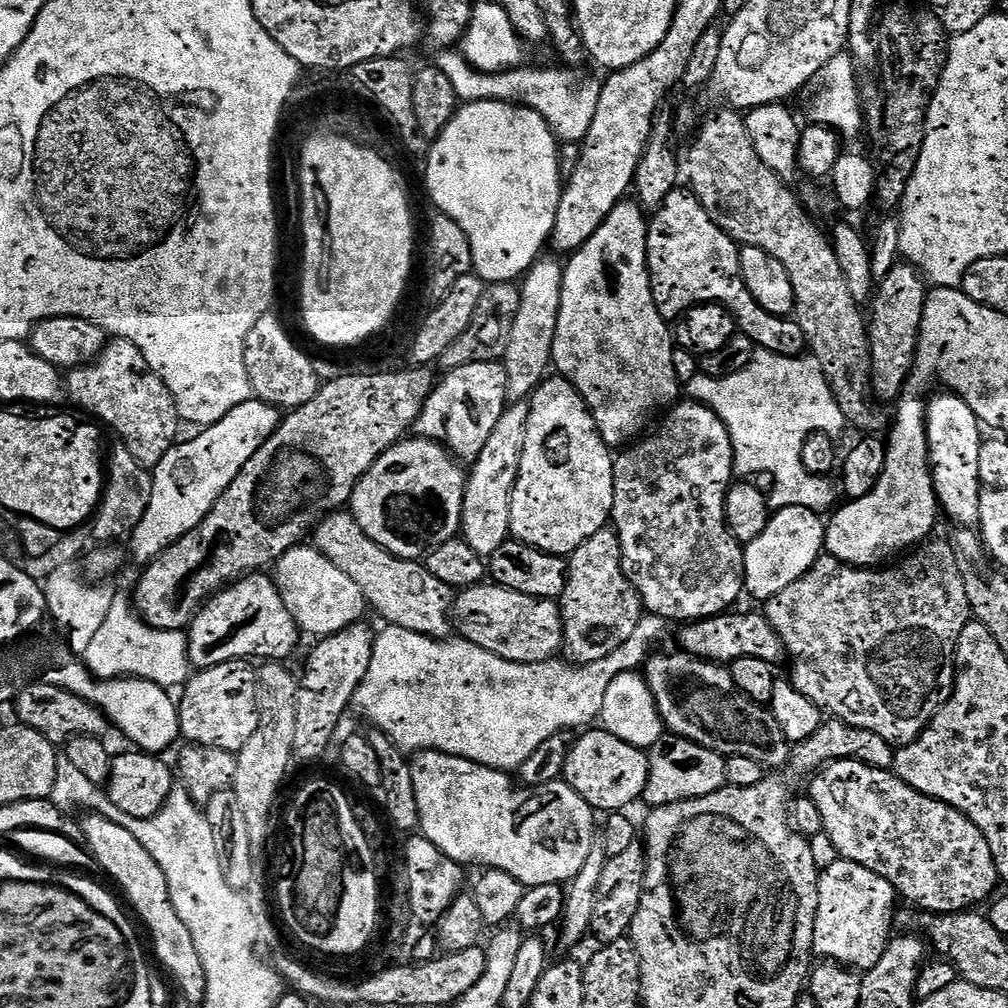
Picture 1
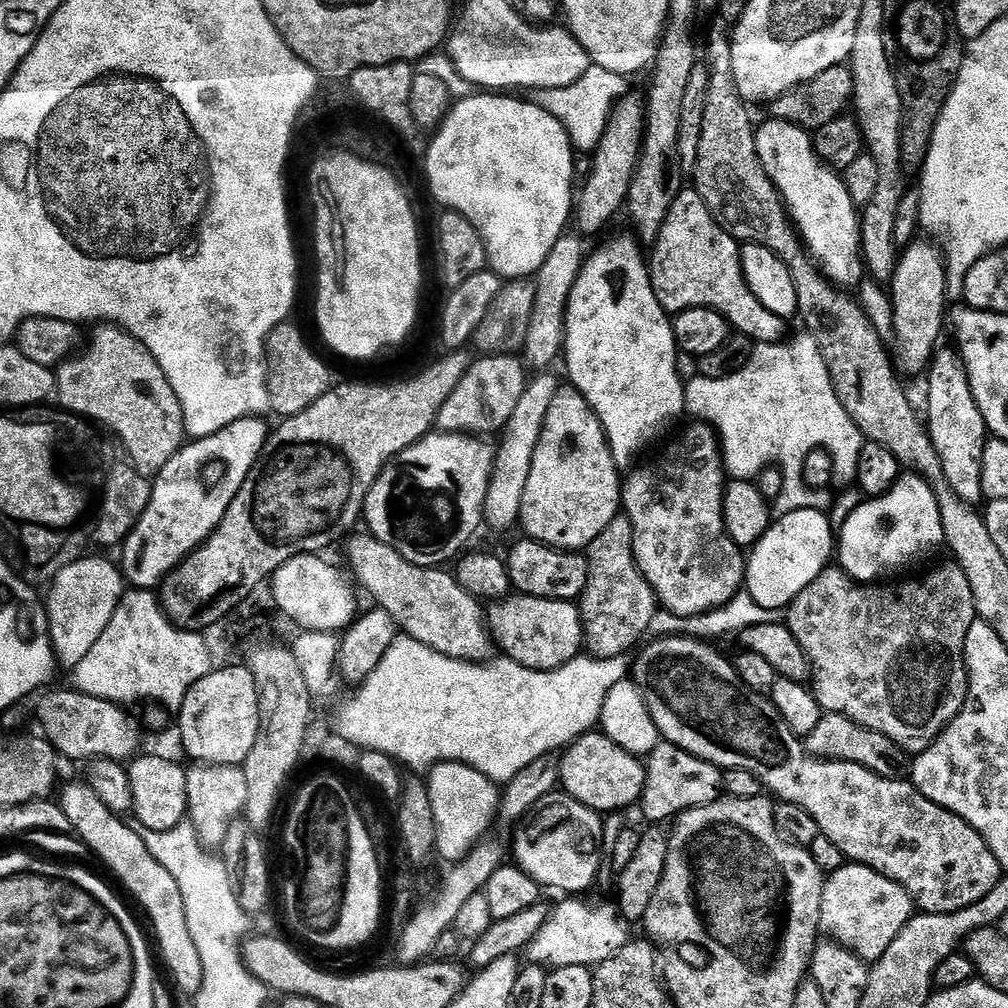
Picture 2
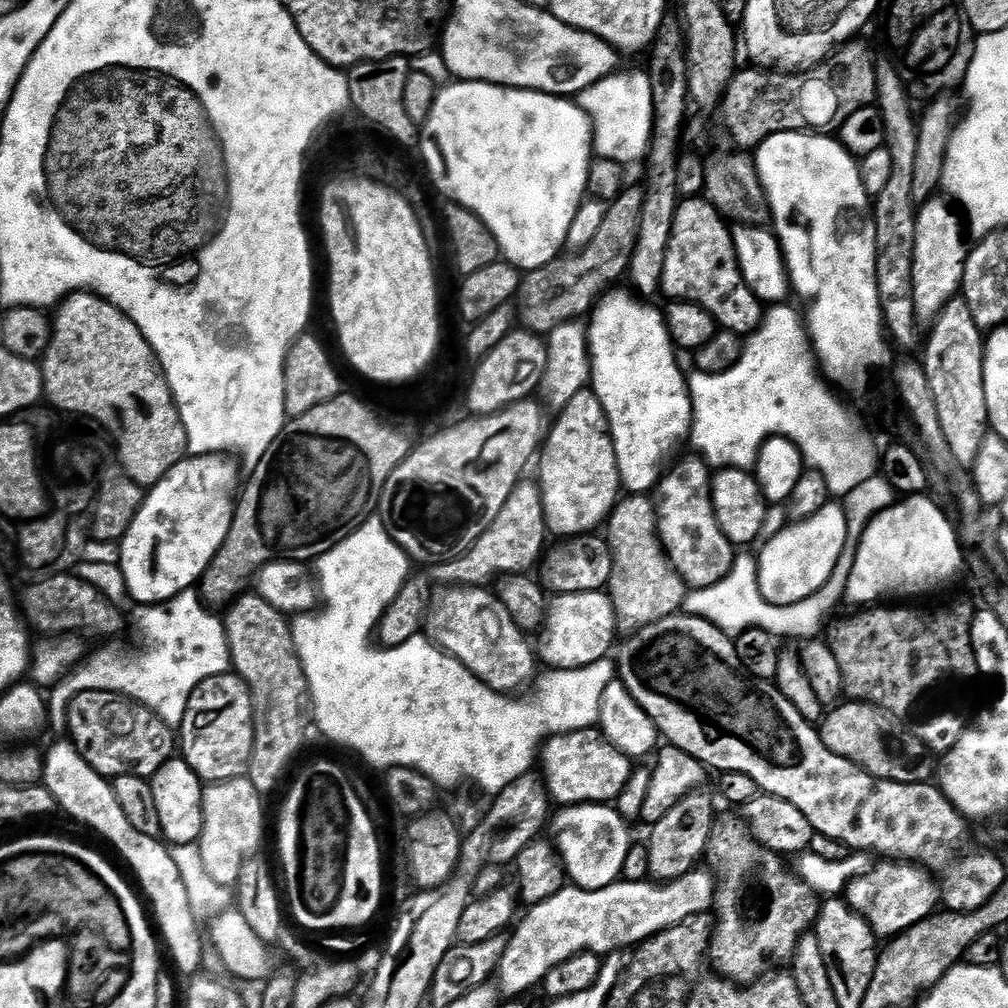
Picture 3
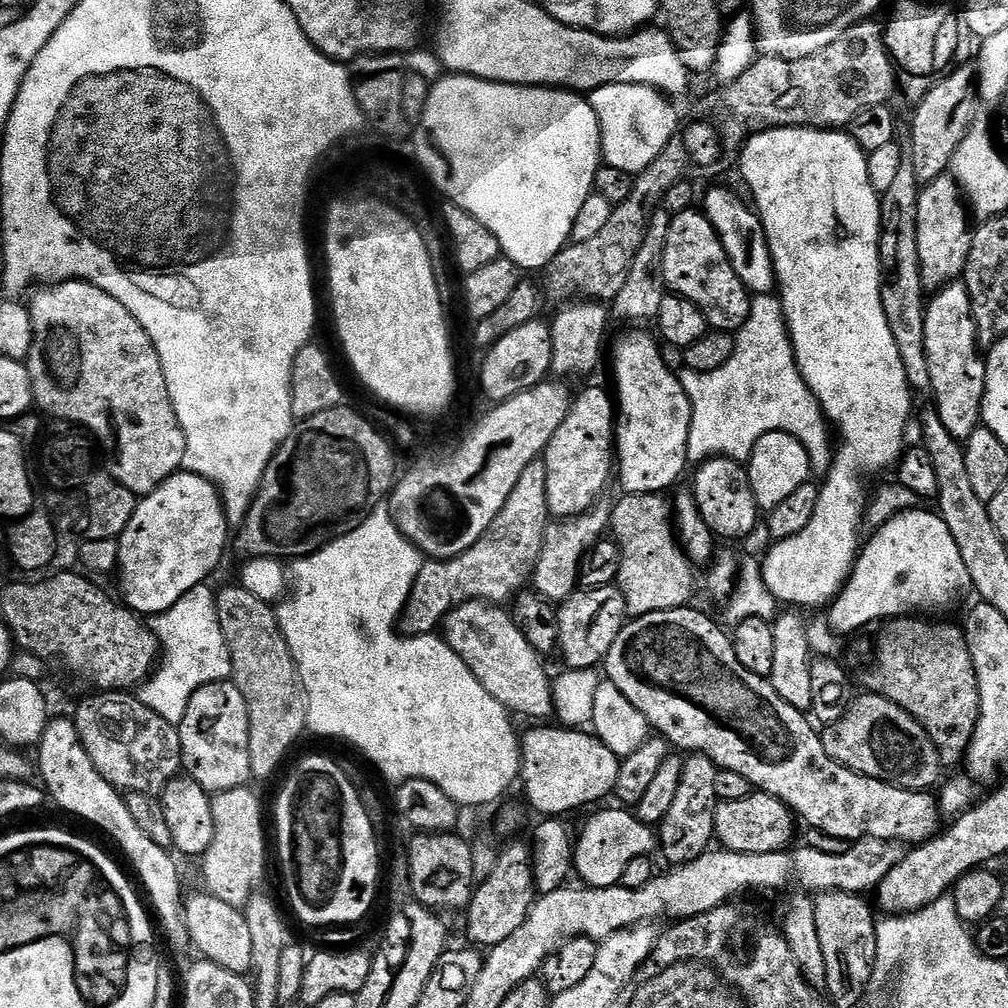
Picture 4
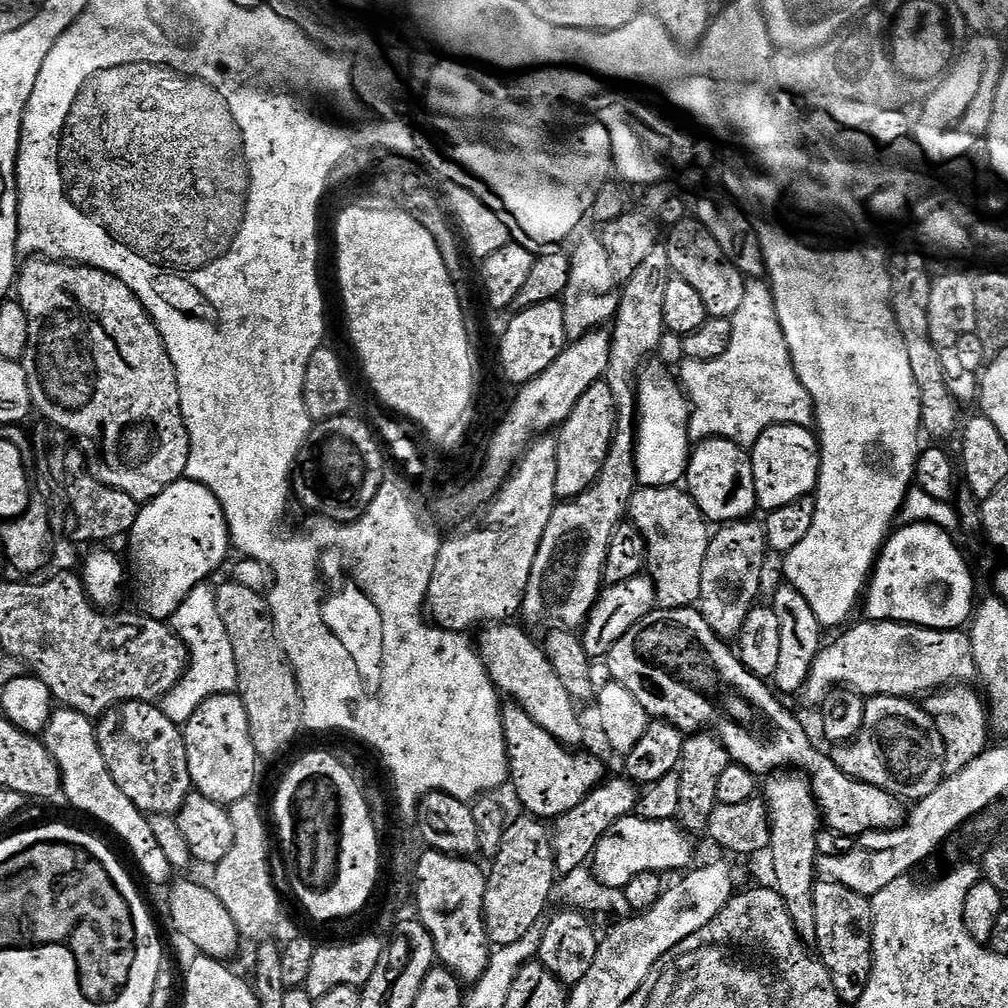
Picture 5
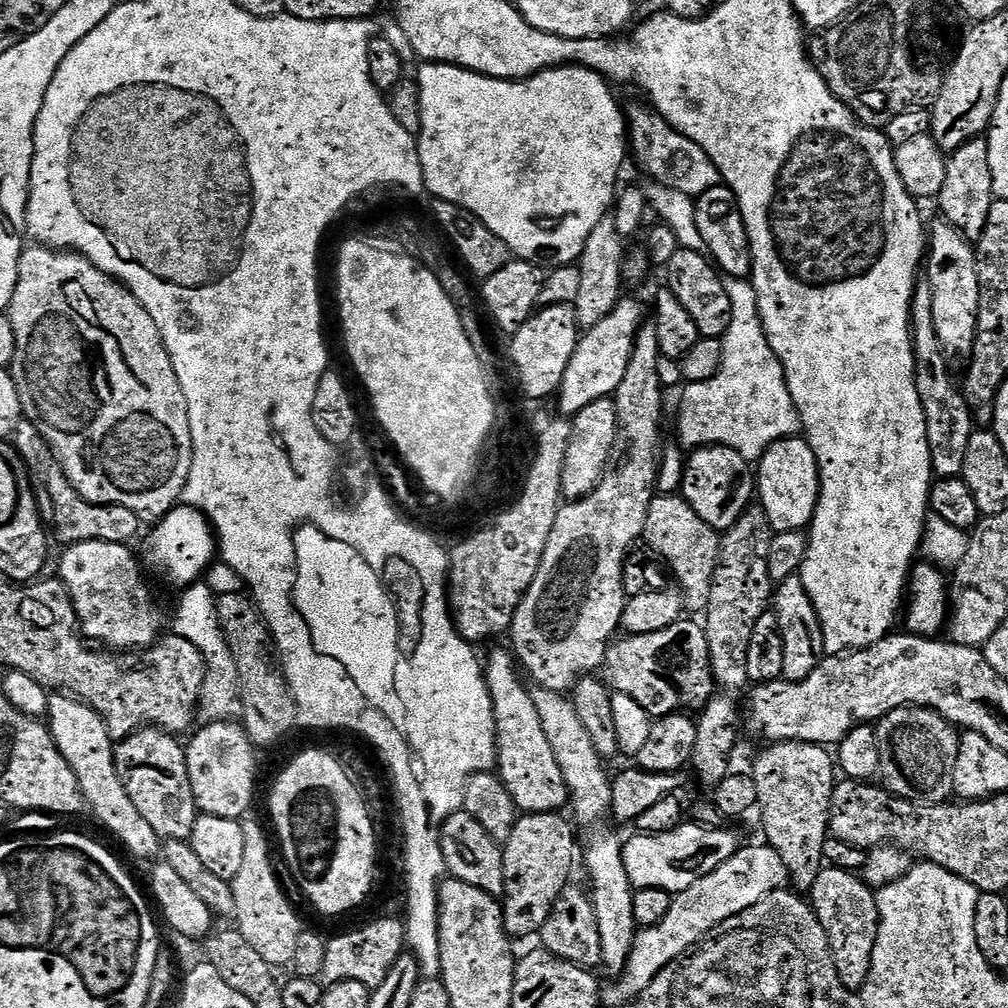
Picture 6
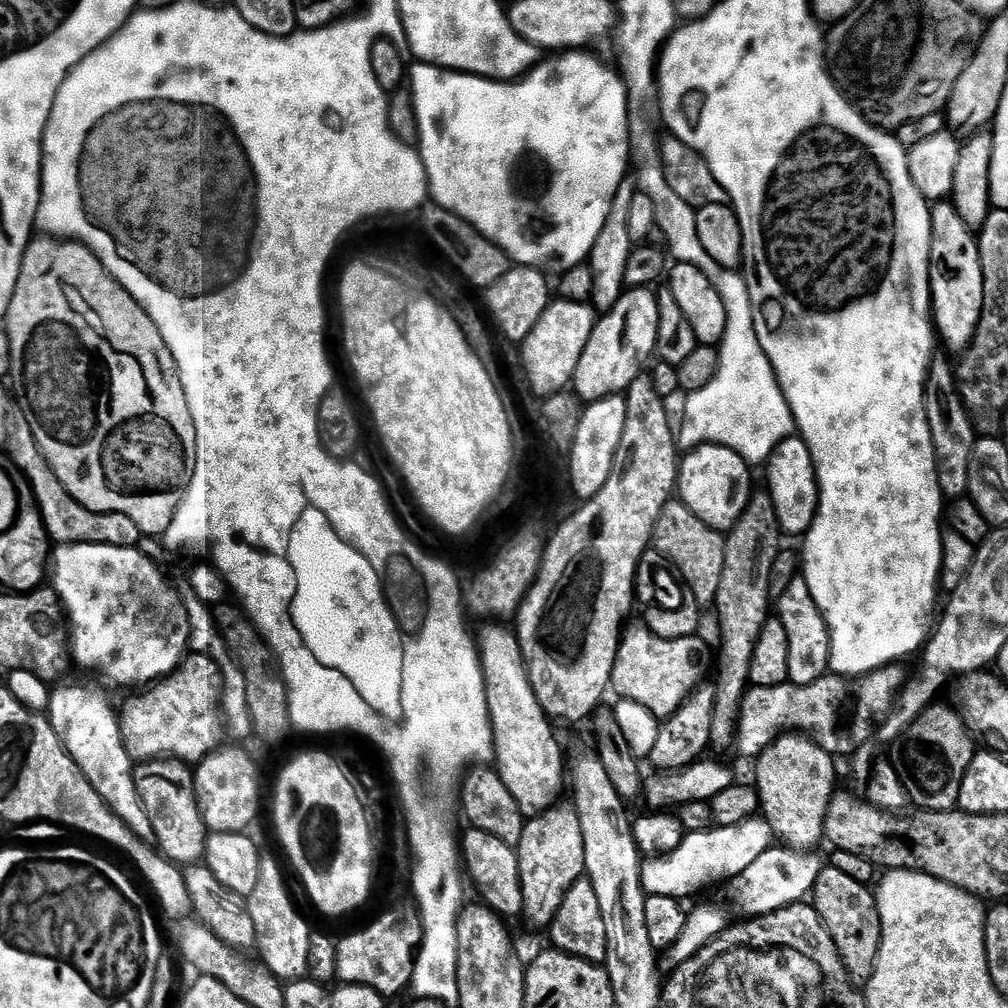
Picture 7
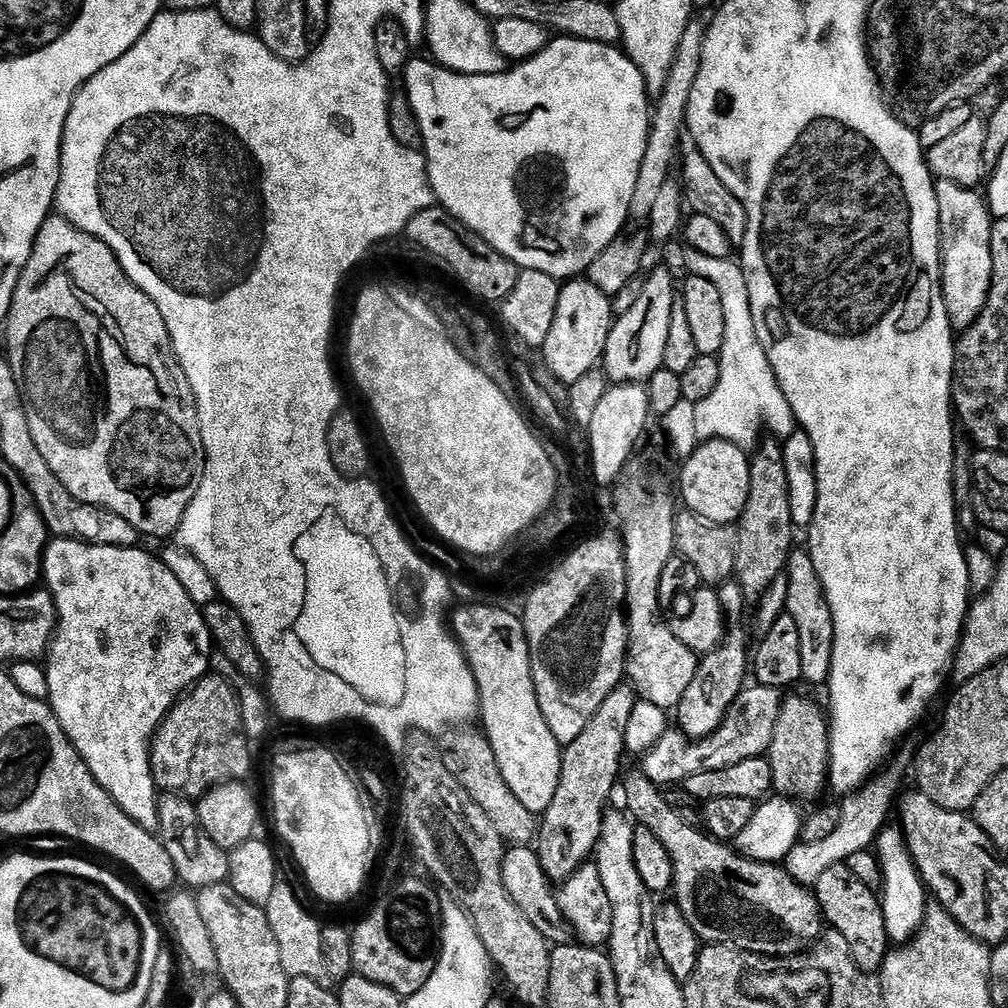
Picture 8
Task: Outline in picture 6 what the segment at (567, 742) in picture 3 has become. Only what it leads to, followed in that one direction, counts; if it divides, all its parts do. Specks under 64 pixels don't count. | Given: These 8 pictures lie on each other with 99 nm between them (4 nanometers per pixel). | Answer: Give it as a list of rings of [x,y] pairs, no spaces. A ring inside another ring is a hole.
[[[507,647],[504,648],[494,649],[483,665],[496,723],[498,775],[521,813],[560,812],[563,804],[565,807],[569,803],[568,787],[558,762],[554,762],[554,750],[550,750],[550,742],[546,742],[531,691],[527,687],[524,689],[525,681],[516,677],[518,661]]]

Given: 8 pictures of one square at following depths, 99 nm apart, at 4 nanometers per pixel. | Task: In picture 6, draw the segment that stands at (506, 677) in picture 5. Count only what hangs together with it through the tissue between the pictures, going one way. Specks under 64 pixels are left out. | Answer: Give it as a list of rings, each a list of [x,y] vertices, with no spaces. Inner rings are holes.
[[[533,687],[531,694],[538,710],[540,725],[546,734],[546,742],[550,742],[550,750],[554,750],[554,762],[558,762],[562,778],[568,787],[570,808],[576,811],[575,823],[598,823],[604,815],[609,815],[612,806],[612,780],[610,772],[608,776],[604,769],[605,761],[598,754],[598,750],[594,750],[594,742],[590,742],[589,732],[578,719],[578,710],[565,693]]]

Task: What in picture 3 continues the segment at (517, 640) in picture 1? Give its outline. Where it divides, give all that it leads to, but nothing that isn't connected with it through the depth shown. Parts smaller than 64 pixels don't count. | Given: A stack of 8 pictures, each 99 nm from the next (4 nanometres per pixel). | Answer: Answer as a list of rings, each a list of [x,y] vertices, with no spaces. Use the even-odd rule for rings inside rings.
[[[607,591],[566,593],[557,595],[549,603],[544,625],[539,629],[538,656],[549,669],[581,668],[605,659],[617,643],[618,629],[612,600]],[[616,640],[616,641],[615,641]],[[544,659],[544,660],[543,660]]]

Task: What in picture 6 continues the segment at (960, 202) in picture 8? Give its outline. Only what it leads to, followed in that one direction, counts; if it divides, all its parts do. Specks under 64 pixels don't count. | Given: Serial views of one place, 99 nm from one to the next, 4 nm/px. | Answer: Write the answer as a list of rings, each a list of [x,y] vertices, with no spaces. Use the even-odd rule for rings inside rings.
[[[936,218],[930,224],[930,243],[926,248],[926,279],[934,294],[934,330],[938,330],[938,342],[947,361],[967,361],[971,357],[976,342],[978,310],[980,309],[980,283],[976,273],[976,250],[957,228],[943,218]]]

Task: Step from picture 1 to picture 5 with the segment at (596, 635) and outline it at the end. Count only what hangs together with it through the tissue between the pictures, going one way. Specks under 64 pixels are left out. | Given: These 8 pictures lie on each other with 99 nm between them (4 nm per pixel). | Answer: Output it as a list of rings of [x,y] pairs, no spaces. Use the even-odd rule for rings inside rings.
[[[669,491],[665,500],[636,498],[630,505],[631,523],[645,540],[646,572],[656,587],[656,603],[661,609],[693,607],[702,590],[702,562],[706,562],[710,528],[691,495],[681,492]]]

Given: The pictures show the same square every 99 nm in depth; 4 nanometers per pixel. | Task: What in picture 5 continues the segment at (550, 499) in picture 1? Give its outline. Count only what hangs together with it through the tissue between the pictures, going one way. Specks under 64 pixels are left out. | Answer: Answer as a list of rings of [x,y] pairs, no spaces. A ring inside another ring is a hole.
[[[597,386],[580,399],[578,406],[574,406],[570,418],[558,432],[560,445],[554,449],[554,455],[558,466],[556,494],[561,501],[572,502],[595,484],[604,469],[615,432],[616,407],[612,395],[607,387]]]

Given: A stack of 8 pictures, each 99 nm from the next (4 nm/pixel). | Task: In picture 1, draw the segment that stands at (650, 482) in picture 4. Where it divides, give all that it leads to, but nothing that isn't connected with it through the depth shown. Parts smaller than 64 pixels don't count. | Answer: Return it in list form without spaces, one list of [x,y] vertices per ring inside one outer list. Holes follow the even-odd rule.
[[[625,198],[621,200],[618,206],[614,206],[614,210],[610,210],[606,222],[602,222],[602,226],[598,226],[598,230],[594,230],[594,234],[588,241],[571,255],[569,260],[572,261],[567,261],[564,271],[564,289],[562,290],[562,302],[560,303],[560,314],[558,316],[558,330],[556,331],[554,350],[552,351],[552,363],[555,371],[563,376],[565,380],[569,380],[580,392],[581,398],[588,404],[588,409],[591,410],[592,416],[596,419],[600,436],[603,437],[604,443],[609,446],[624,443],[624,445],[627,445],[629,442],[635,441],[645,431],[643,428],[647,426],[647,416],[651,412],[656,412],[659,408],[661,410],[667,409],[677,403],[682,396],[682,384],[677,379],[675,372],[674,332],[669,321],[665,320],[664,315],[658,310],[652,293],[652,275],[648,269],[649,221],[646,216],[644,220],[644,215],[646,215],[645,209],[635,199]]]

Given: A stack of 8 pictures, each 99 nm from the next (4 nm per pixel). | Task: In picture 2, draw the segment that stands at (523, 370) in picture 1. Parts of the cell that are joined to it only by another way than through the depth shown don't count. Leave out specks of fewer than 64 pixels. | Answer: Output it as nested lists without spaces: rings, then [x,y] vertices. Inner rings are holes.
[[[572,230],[565,231],[564,235],[558,238],[558,242],[554,242],[554,250],[550,250],[550,254],[546,258],[544,265],[540,267],[538,273],[538,281],[536,287],[536,310],[532,316],[532,325],[528,331],[528,339],[526,341],[526,349],[528,348],[527,359],[544,370],[548,363],[555,358],[556,355],[561,355],[562,349],[566,344],[566,313],[568,311],[568,299],[572,297],[572,288],[576,285],[577,278],[580,277],[580,271],[584,268],[586,259],[586,251],[584,252],[584,240],[580,236],[575,236]]]

